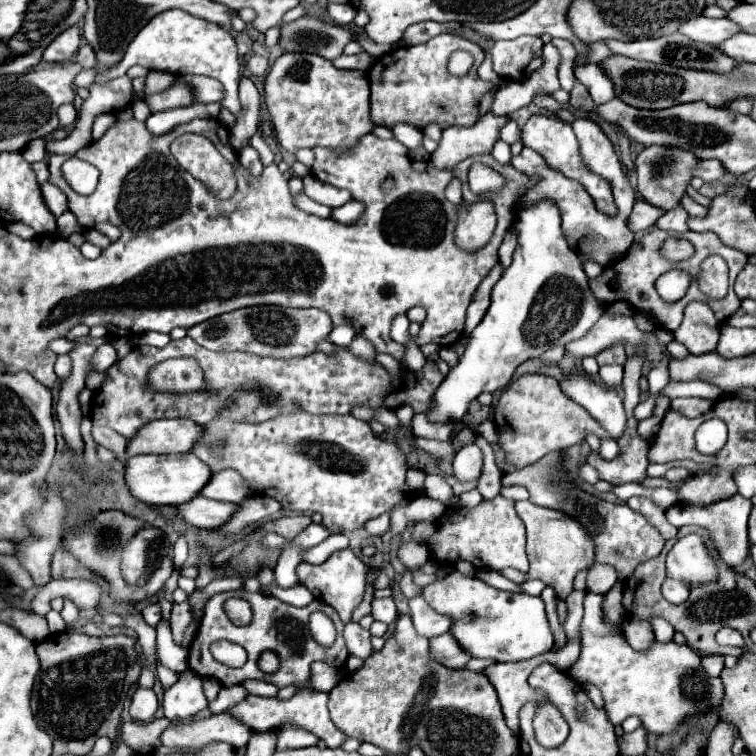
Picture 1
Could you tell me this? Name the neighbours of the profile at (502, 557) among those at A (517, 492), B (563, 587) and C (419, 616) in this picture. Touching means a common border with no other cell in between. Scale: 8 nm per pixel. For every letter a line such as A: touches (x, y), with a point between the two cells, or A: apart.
A: touches (507, 498)
B: touches (525, 545)
C: apart

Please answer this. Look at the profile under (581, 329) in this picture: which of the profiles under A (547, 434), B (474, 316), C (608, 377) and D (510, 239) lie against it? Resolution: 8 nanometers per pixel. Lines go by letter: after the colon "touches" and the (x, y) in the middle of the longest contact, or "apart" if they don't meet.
A: touches (506, 386)
B: touches (490, 303)
C: apart
D: touches (515, 249)

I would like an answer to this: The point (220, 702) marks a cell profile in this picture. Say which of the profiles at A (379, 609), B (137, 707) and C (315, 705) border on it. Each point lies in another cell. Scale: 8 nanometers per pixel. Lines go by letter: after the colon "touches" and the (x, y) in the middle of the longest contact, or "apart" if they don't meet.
A: apart
B: apart
C: touches (238, 702)

